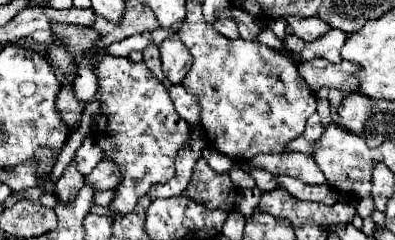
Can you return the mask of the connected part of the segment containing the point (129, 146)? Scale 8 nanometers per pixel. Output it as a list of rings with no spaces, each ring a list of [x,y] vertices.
[[[54,23],[52,33],[54,39],[66,45],[74,59],[100,51],[96,73],[102,107],[96,121],[96,135],[100,139],[96,141],[104,149],[106,159],[116,161],[122,169],[122,181],[116,185],[116,197],[110,203],[112,217],[130,213],[136,207],[138,199],[146,195],[154,183],[166,183],[174,177],[174,159],[178,151],[192,141],[190,125],[176,113],[164,83],[152,77],[144,63],[132,63],[126,57],[104,55],[102,49],[94,47],[98,35],[90,27]]]

